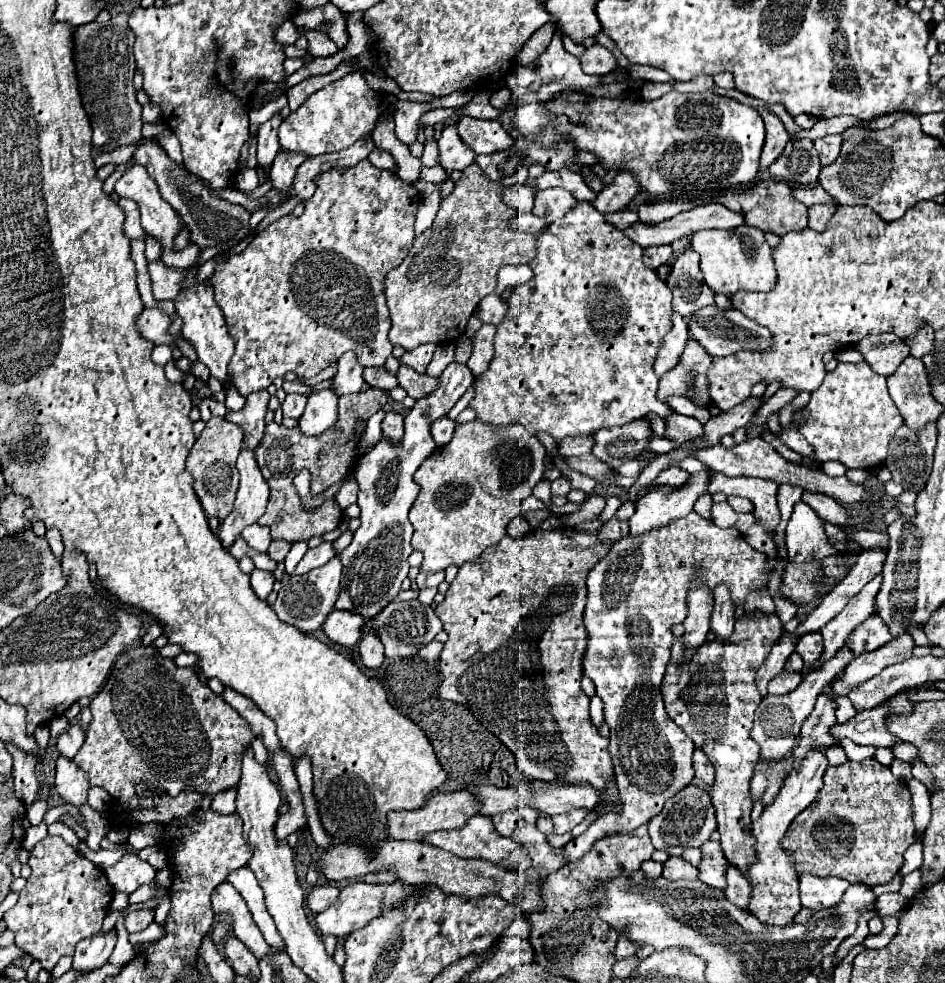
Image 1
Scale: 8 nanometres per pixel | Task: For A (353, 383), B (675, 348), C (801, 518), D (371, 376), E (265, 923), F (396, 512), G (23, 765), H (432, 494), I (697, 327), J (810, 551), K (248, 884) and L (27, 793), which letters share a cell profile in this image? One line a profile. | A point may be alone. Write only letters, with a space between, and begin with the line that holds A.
A
B
C J
D
E K
F
G L
H
I

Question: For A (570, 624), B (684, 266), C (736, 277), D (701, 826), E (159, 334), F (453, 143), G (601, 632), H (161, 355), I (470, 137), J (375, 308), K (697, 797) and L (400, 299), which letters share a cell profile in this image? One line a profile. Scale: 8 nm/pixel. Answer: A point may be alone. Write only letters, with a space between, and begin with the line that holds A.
A
B
C
D K
E
F
G
H
I
J
L

